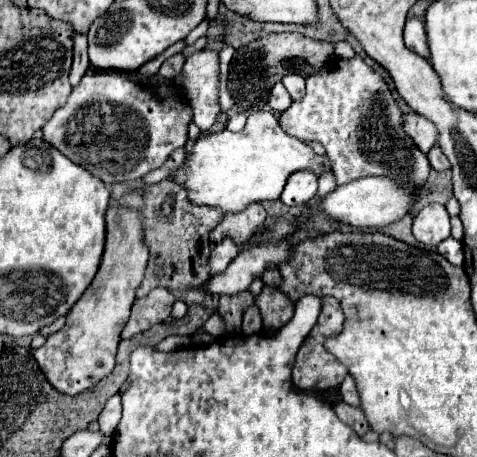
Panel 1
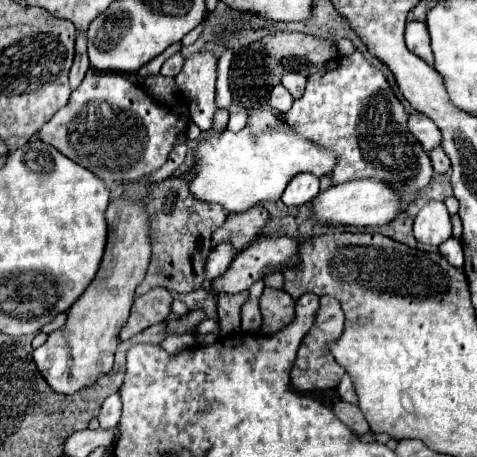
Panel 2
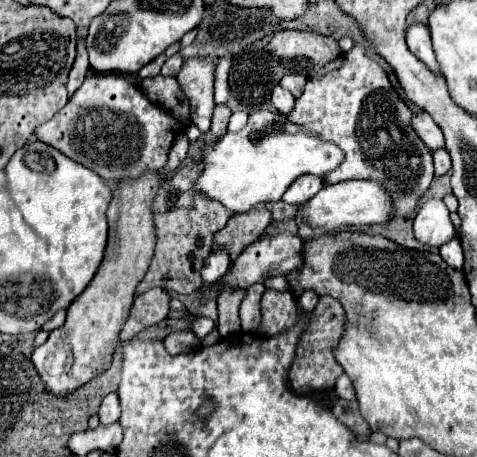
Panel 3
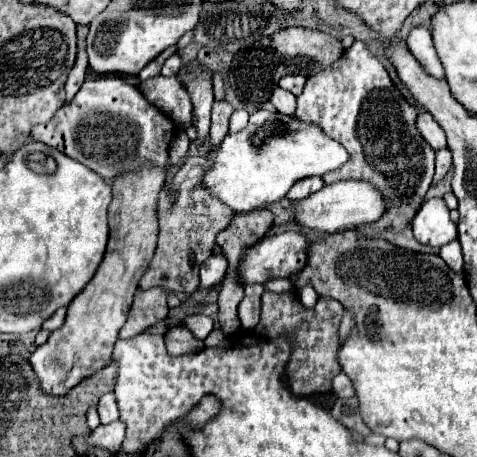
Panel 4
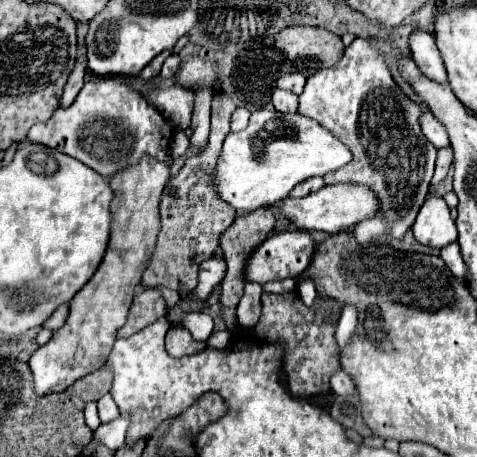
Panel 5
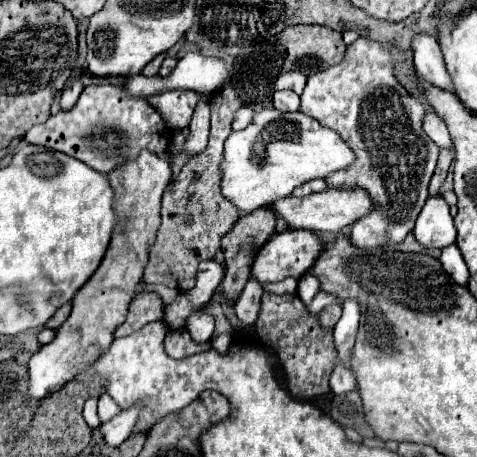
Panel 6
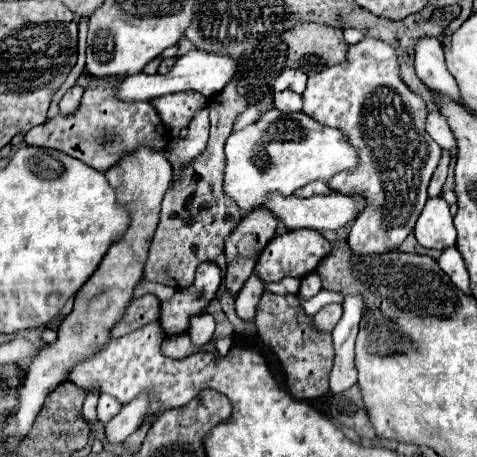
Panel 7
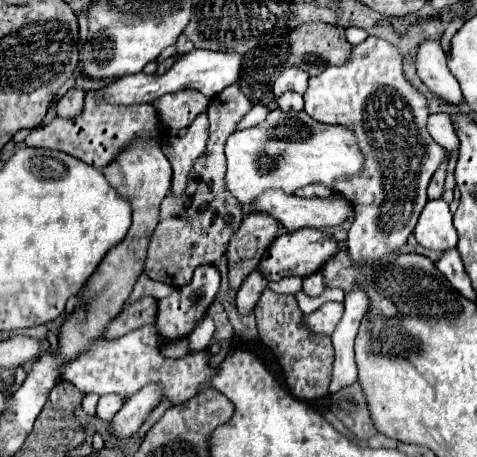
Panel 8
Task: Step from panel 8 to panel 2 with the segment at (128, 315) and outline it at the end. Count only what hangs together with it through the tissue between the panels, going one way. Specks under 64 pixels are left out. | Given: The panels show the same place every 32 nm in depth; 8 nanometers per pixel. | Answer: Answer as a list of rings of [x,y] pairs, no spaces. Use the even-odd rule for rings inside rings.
[[[152,288],[144,296],[138,296],[134,300],[128,322],[120,332],[120,340],[130,340],[148,326],[166,320],[166,316],[170,314],[170,304],[172,304],[172,294],[164,288]]]

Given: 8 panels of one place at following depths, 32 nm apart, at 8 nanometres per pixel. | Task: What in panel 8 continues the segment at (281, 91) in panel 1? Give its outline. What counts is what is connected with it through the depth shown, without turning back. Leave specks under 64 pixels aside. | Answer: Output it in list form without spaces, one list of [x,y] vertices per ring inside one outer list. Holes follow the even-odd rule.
[[[286,92],[278,98],[278,106],[284,112],[300,112],[300,110],[304,110],[304,98],[296,92]]]

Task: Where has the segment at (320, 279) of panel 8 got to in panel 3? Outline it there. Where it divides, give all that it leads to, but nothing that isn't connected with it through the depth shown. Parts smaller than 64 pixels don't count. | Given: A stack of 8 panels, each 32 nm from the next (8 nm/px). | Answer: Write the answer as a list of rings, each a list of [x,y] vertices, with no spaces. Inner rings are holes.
[[[304,290],[304,292],[298,296],[298,306],[300,306],[304,312],[314,310],[314,306],[316,306],[316,304],[318,304],[318,294],[316,294],[316,292]]]

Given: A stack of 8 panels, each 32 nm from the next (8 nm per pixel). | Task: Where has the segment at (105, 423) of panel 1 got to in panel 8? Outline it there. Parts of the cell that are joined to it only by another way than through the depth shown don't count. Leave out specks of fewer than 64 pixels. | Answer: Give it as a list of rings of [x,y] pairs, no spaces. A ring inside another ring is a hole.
[[[104,394],[104,396],[100,396],[100,402],[98,402],[98,418],[112,420],[114,414],[122,408],[122,404],[124,404],[124,398],[120,394]]]

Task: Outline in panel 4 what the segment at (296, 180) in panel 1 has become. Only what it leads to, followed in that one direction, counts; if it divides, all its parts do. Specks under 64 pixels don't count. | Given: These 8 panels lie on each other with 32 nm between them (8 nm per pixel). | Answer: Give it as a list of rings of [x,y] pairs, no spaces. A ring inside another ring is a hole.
[[[310,176],[306,180],[300,180],[292,186],[292,190],[286,194],[288,200],[302,200],[314,192],[318,192],[324,186],[324,180],[320,176]]]

